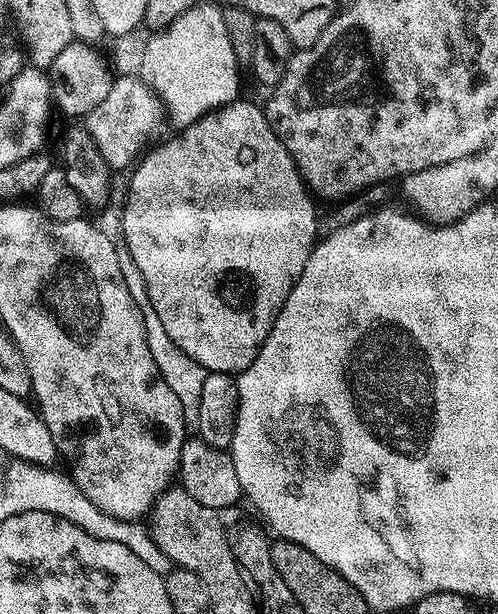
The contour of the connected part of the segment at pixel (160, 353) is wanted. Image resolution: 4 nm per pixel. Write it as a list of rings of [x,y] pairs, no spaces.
[[[125,248],[120,249],[119,258],[125,286],[133,298],[133,303],[140,309],[141,318],[144,320],[145,336],[147,337],[149,352],[152,354],[152,360],[156,362],[158,377],[162,378],[165,384],[169,386],[170,391],[177,396],[178,400],[181,400],[186,421],[191,424],[198,423],[199,409],[201,408],[201,387],[205,384],[205,376],[208,371],[204,370],[201,364],[197,364],[197,360],[193,360],[188,354],[181,352],[181,348],[177,348],[177,344],[173,344],[173,340],[169,340],[169,332],[165,332],[160,318],[157,317],[156,310],[153,309],[153,304],[149,300],[145,288],[145,280],[141,276],[137,264],[131,259],[131,253]]]

